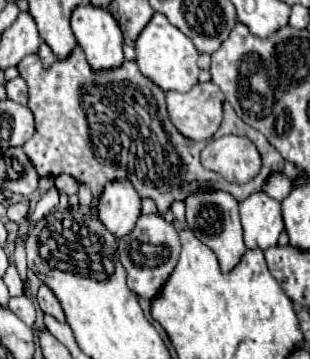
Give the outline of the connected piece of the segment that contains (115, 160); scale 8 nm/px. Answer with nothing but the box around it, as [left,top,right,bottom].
[18,45,284,213]

